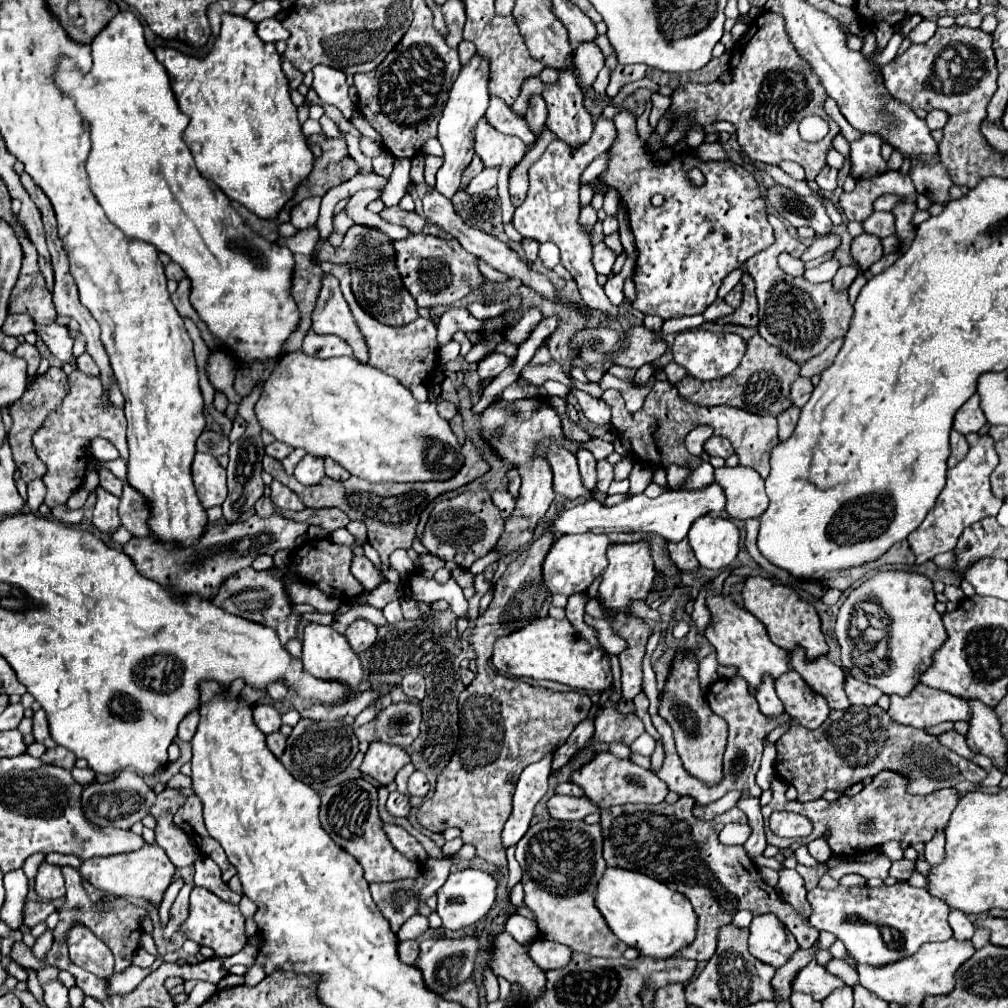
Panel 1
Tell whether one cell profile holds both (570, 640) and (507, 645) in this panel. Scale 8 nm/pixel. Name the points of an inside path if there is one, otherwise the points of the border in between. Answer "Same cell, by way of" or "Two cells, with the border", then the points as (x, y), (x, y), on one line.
Same cell, by way of (516, 652)

